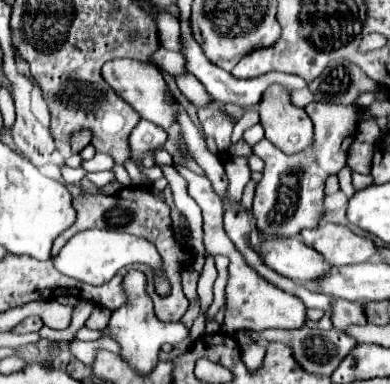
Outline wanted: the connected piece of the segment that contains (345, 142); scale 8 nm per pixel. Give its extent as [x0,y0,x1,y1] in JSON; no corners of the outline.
[253,102,359,236]

